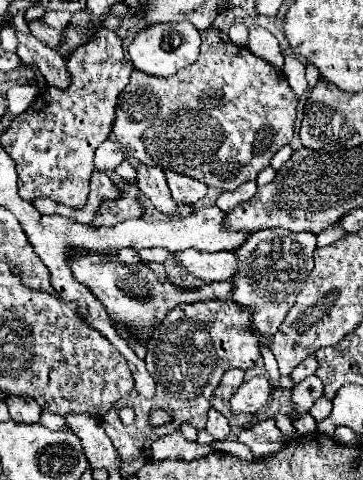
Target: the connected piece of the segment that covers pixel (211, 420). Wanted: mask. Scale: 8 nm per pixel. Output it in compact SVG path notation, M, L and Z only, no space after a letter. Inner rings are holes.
M211 408L207 412L207 426L205 426L205 430L217 440L225 440L229 436L229 422L227 422L227 418L223 414L219 414L215 408Z

